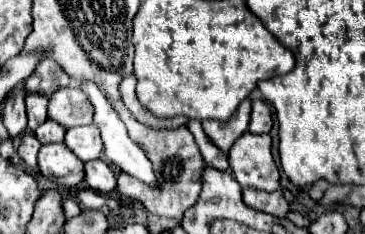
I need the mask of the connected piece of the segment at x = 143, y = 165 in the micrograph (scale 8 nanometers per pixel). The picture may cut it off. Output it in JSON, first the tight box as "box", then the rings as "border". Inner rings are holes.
{"box":[81,83,159,189],"border":[[[81,83],[81,89],[87,93],[89,101],[91,101],[93,107],[95,107],[93,123],[101,129],[101,137],[103,137],[103,143],[105,143],[105,149],[103,149],[105,159],[107,159],[113,167],[117,167],[119,171],[123,171],[123,173],[127,173],[127,175],[133,175],[135,179],[141,179],[143,183],[147,183],[147,185],[153,187],[153,189],[159,189],[159,183],[157,183],[157,179],[155,179],[155,175],[153,175],[153,165],[149,163],[145,151],[141,151],[141,147],[137,147],[137,143],[133,143],[133,141],[127,137],[125,125],[121,123],[117,111],[107,103],[107,99],[105,99],[105,95],[99,91],[99,87],[97,87],[95,83]]]}

